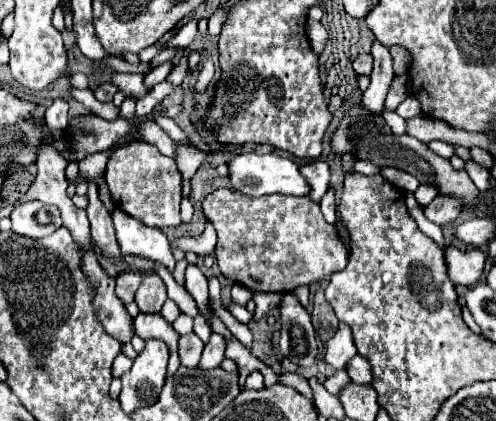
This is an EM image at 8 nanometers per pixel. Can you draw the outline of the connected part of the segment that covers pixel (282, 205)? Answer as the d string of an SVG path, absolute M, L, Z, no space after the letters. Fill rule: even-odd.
M232 190L232 206L228 206L222 196L226 194L214 192L214 228L218 234L214 252L222 274L230 278L234 284L242 284L252 292L290 292L296 286L318 282L346 268L348 262L346 246L338 240L336 228L324 220L320 204L312 202L308 196L298 198L298 196L270 194L260 198L248 198L238 190ZM226 210L230 210L230 218L224 214Z

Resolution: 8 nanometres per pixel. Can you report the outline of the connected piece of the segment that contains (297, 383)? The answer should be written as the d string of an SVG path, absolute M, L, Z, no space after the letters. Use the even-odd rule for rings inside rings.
M282 374L280 378L282 384L288 384L288 386L294 386L300 394L304 394L308 400L314 400L314 394L312 394L312 388L308 386L308 380L302 376L302 374Z

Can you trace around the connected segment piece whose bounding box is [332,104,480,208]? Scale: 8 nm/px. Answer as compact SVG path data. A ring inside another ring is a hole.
M360 104L350 108L346 112L346 116L340 122L340 128L334 132L332 138L332 148L336 152L336 156L340 158L344 152L352 152L358 160L370 160L378 166L392 166L392 168L400 168L410 172L412 176L416 176L422 184L432 184L438 188L440 196L456 196L464 202L464 208L474 208L480 206L480 198L478 198L478 190L474 186L474 182L468 178L466 170L454 170L452 164L434 154L426 144L418 142L412 136L394 136L390 126L384 122L382 116L378 114L370 114L368 110L364 110Z

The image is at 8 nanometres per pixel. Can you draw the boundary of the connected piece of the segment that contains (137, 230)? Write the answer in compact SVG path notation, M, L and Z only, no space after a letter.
M114 210L112 218L114 218L114 226L116 226L120 252L124 256L148 258L152 262L160 262L162 266L166 266L170 274L174 272L176 260L172 256L170 242L160 228L148 228L140 220L136 220L120 210Z

